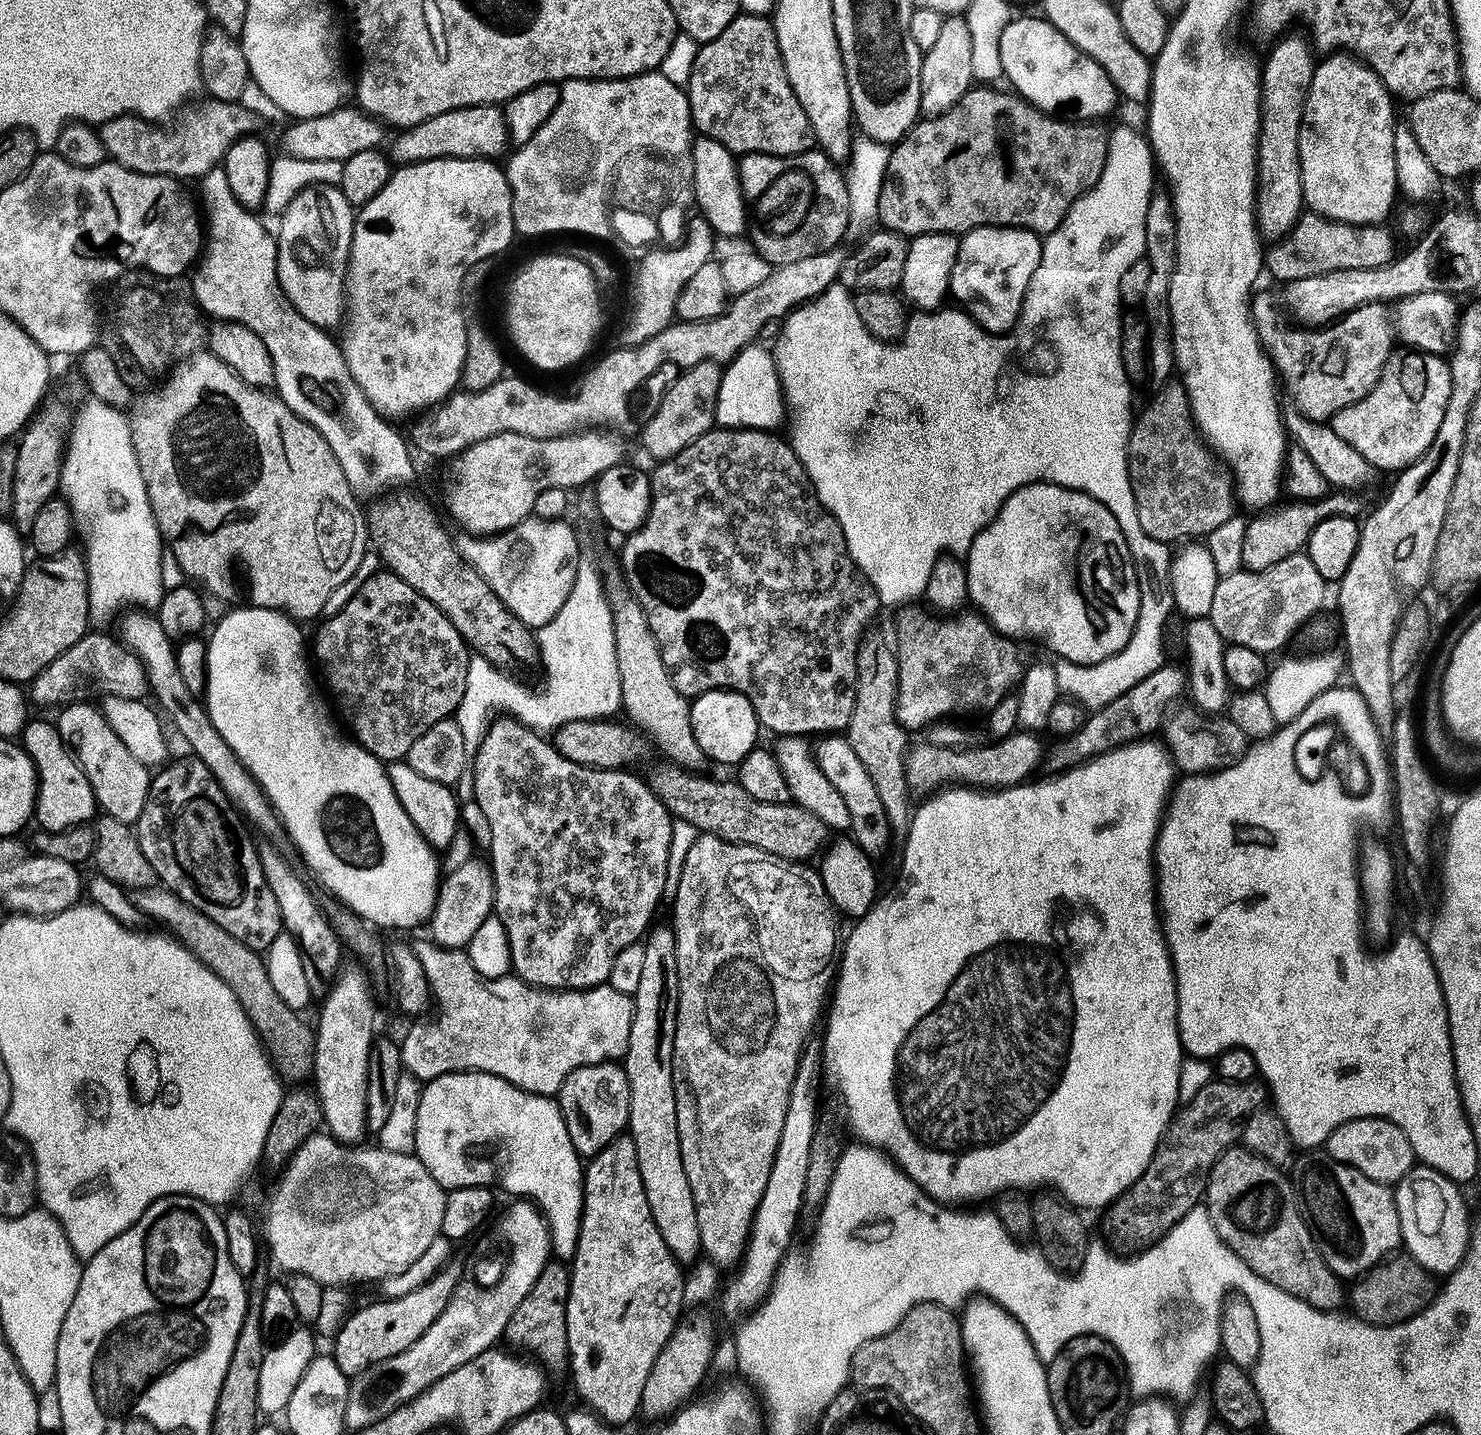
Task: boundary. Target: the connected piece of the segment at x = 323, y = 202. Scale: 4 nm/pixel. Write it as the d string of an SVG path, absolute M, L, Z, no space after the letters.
M311 184L302 189L279 213L280 225L274 228L276 237L276 269L284 297L311 324L325 330L339 329L346 316L346 285L348 259L352 245L354 209L334 184Z

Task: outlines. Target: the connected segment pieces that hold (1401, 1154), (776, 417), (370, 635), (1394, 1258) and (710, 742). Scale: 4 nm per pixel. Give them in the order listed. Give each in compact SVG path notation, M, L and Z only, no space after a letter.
M1377 1116L1358 1118L1338 1126L1338 1130L1330 1134L1326 1152L1333 1160L1366 1174L1366 1178L1374 1178L1374 1182L1389 1186L1399 1184L1400 1179L1417 1163L1414 1150L1410 1146L1410 1138L1406 1138L1404 1131L1394 1126L1394 1122Z
M749 346L743 348L733 360L728 361L724 368L724 377L718 386L716 399L715 423L721 428L762 428L765 430L779 429L779 424L786 420L784 387L780 385L780 375L776 369L776 358L771 351L764 348Z
M381 570L366 578L362 590L358 590L338 614L321 619L319 624L316 660L324 671L324 680L345 722L352 727L351 735L356 743L380 761L403 761L410 746L414 746L434 722L449 719L462 702L470 655L467 640L460 637L458 630L454 630L454 622L450 622L430 598L418 594L414 586L402 582L394 573Z
M1393 1254L1375 1264L1368 1272L1355 1281L1350 1288L1350 1308L1359 1319L1367 1324L1390 1326L1406 1322L1417 1316L1423 1308L1432 1303L1438 1292L1433 1273L1427 1272L1417 1260L1407 1254Z
M712 689L691 701L691 724L694 738L709 761L737 765L757 745L759 720L753 704L740 692L731 689Z

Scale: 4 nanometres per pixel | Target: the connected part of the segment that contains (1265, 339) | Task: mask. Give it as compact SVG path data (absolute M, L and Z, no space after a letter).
M1257 303L1253 309L1253 319L1256 322L1260 340L1264 343L1264 351L1268 353L1283 387L1284 384L1288 387L1288 392L1296 403L1293 404L1295 411L1308 420L1328 422L1346 406L1366 398L1366 394L1370 394L1370 390L1380 380L1384 367L1394 356L1394 351L1392 352L1394 324L1390 318L1388 321L1388 312L1384 309L1387 307L1370 304L1366 308L1356 309L1347 318L1342 318L1335 324L1319 328L1301 326L1291 319L1288 321L1284 317L1285 309L1280 308L1275 308L1272 304Z

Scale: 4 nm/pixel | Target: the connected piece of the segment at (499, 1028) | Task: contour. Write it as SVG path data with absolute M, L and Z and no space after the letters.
M428 938L415 941L414 947L422 970L426 970L434 1008L440 1011L437 1016L429 1015L409 1023L412 1025L408 1033L399 1041L403 1071L416 1080L427 1082L451 1072L485 1072L530 1094L555 1097L562 1082L566 1082L574 1070L591 1064L616 1062L626 1054L633 1002L629 993L614 990L607 982L597 988L553 990L534 988L515 974L491 980L474 970L467 951L444 948Z

